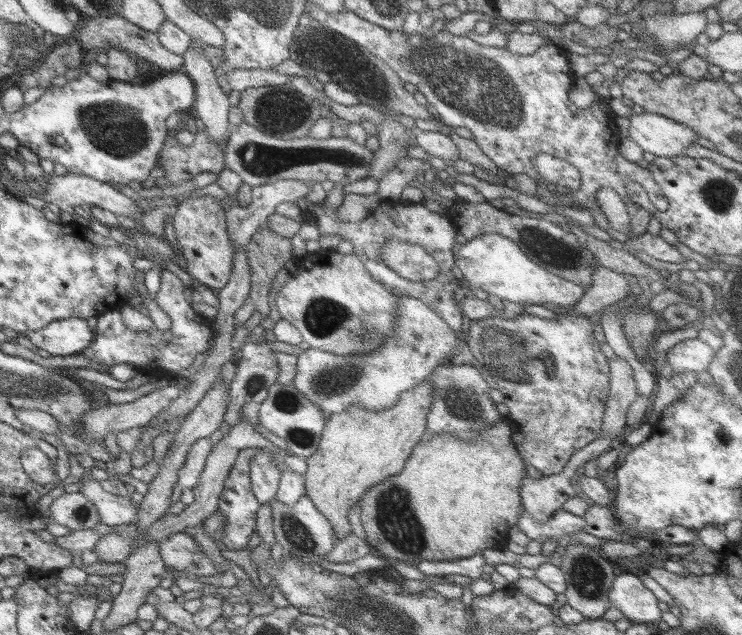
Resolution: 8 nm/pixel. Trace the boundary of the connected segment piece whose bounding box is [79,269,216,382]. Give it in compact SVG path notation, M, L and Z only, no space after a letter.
M163 270L162 284L155 294L157 305L170 316L170 328L159 331L153 324L148 330L135 331L125 327L120 314L104 314L98 317L97 326L93 333L94 338L88 348L79 354L87 356L91 364L99 364L111 368L115 364L132 364L147 378L166 378L173 382L178 378L178 372L190 370L196 356L212 348L215 343L215 330L200 313L194 311L186 297L186 286L172 271Z

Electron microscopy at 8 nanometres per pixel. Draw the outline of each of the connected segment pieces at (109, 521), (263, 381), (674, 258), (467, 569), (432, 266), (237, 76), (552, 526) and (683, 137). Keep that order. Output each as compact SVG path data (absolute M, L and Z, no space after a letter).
M96 479L82 481L79 491L96 507L100 524L107 524L110 527L120 526L130 524L136 518L137 508L132 501L104 491L100 481Z
M244 343L241 360L235 377L230 382L229 404L223 422L236 424L241 418L241 408L246 402L261 403L275 384L280 370L272 348L267 345Z
M648 233L630 238L625 243L624 250L632 254L643 252L660 262L681 263L685 260L676 246L669 244L666 240L662 240L660 236L652 236L652 234Z
M478 554L460 560L445 560L444 562L422 561L416 565L416 568L422 574L428 576L462 575L476 580L481 578L482 566L486 563L486 559Z
M388 240L382 248L382 259L396 274L409 281L436 278L440 269L434 258L420 246Z
M238 69L229 72L225 76L225 80L226 84L230 85L231 91L242 92L247 90L247 88L258 86L288 86L289 77L288 75L273 72L271 69Z
M523 508L518 517L516 528L522 530L530 540L560 540L561 544L575 542L572 537L576 532L583 531L583 517L558 509L546 522L535 521Z
M636 114L629 120L630 128L625 136L636 142L642 151L650 152L656 157L686 156L684 150L700 138L688 126L658 114Z

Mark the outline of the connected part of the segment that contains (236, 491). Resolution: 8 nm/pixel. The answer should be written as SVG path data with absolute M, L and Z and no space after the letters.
M246 448L238 453L234 466L230 469L229 477L225 480L222 494L220 495L218 506L222 514L226 516L226 525L222 542L230 550L240 550L246 548L251 534L255 531L258 509L261 504L257 501L251 489L249 462L255 456L258 448Z

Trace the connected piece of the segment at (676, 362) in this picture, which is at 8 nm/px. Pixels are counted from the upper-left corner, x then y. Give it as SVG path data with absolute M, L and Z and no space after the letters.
M698 338L683 340L669 348L666 353L668 366L673 374L683 375L684 372L699 374L709 367L714 356L714 349Z

